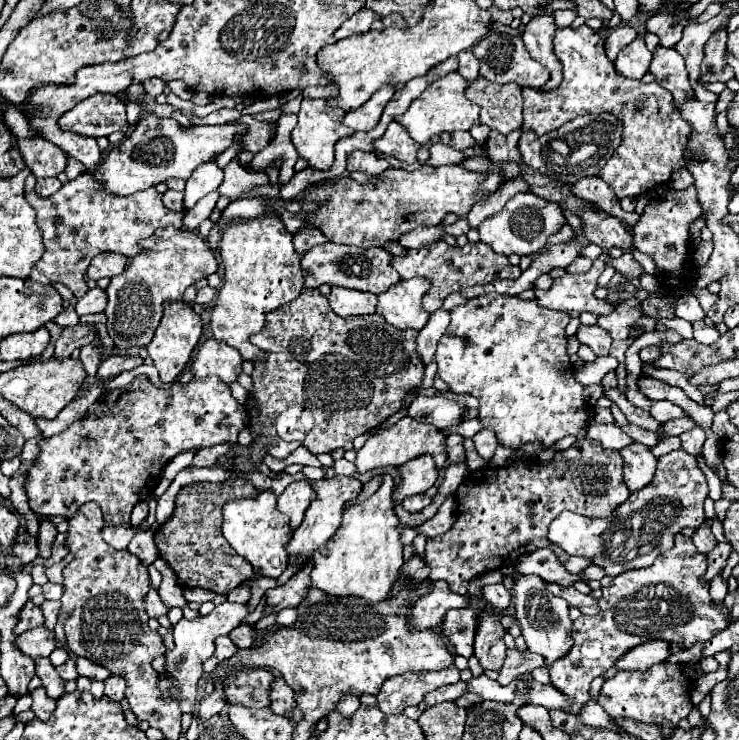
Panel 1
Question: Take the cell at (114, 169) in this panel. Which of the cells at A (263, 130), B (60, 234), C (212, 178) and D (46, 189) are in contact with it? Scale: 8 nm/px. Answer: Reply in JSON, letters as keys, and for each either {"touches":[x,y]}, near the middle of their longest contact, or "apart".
{"A":{"touches":[246,127]},"B":{"touches":[116,194]},"C":{"touches":[196,167]},"D":"apart"}

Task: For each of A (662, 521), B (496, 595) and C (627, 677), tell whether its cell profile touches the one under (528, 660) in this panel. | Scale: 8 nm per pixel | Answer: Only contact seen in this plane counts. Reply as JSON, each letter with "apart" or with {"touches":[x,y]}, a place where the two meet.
{"A":"apart","B":"apart","C":"apart"}

